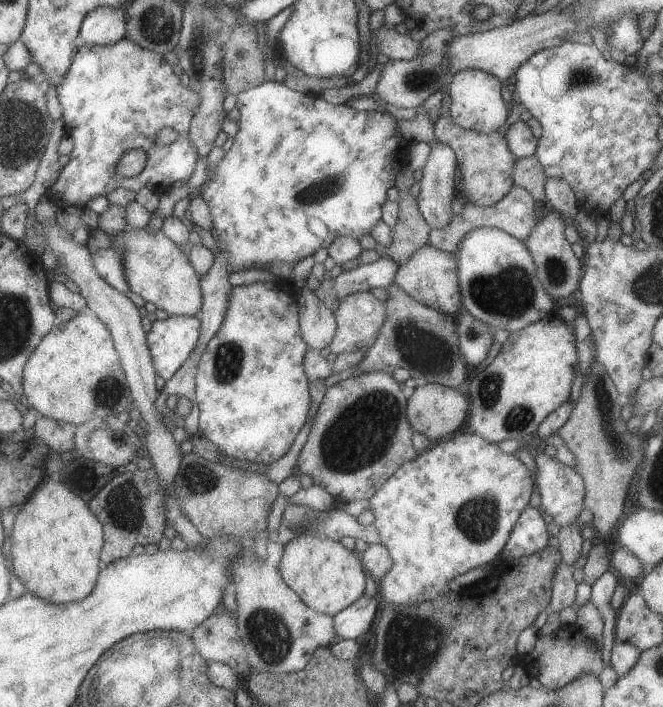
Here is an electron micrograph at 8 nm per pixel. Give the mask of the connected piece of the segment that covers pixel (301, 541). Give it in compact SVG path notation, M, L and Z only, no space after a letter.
M298 535L286 543L279 571L284 583L308 608L332 617L365 594L367 572L359 554L322 535Z

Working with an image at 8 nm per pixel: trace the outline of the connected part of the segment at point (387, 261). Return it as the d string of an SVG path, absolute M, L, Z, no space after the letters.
M381 256L372 264L359 264L356 268L342 271L338 276L321 281L321 286L314 292L320 300L334 299L332 310L336 310L336 300L360 291L370 291L372 288L387 289L395 282L395 274L400 268L399 262L390 257Z

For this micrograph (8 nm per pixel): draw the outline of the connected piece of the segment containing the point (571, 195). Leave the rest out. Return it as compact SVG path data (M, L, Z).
M547 177L545 195L547 208L557 210L570 222L574 222L576 214L582 210L570 183L563 178Z

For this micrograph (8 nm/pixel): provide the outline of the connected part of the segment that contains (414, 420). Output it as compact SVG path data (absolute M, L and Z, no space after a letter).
M426 383L416 387L407 400L407 417L414 431L422 433L433 442L439 442L441 438L456 432L464 424L469 406L468 395L438 383Z

